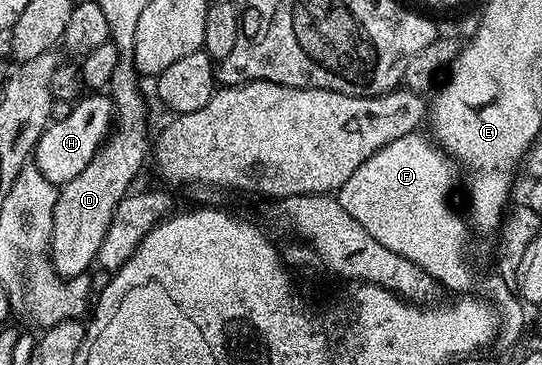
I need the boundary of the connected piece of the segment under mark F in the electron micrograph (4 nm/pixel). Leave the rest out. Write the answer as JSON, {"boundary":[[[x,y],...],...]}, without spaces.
{"boundary":[[[417,131],[402,139],[394,139],[394,143],[386,143],[366,163],[346,179],[346,183],[338,191],[338,200],[346,211],[350,211],[353,219],[358,219],[362,227],[382,247],[390,247],[394,255],[402,255],[402,259],[410,259],[422,271],[426,271],[441,286],[452,290],[452,293],[466,293],[472,285],[472,275],[468,269],[468,233],[470,225],[463,212],[456,213],[452,206],[452,192],[456,189],[456,173],[458,166],[435,140],[423,137]]]}

